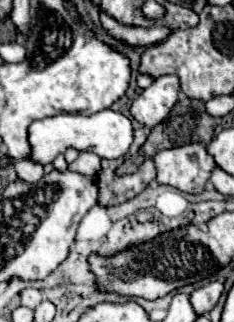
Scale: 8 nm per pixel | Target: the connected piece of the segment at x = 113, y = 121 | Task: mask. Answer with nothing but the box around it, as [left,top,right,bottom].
[30,109,132,165]

